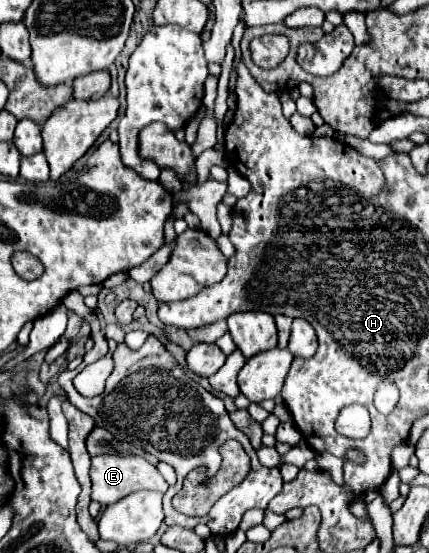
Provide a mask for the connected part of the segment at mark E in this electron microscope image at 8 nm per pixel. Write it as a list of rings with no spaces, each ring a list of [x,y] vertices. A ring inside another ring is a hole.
[[[97,455],[97,457],[93,457],[91,481],[93,481],[91,499],[97,501],[97,503],[101,503],[103,507],[107,507],[111,503],[117,503],[125,495],[141,491],[141,489],[161,491],[161,493],[165,493],[169,489],[167,481],[161,477],[161,473],[157,471],[157,467],[151,465],[149,461],[145,461],[139,455]]]

